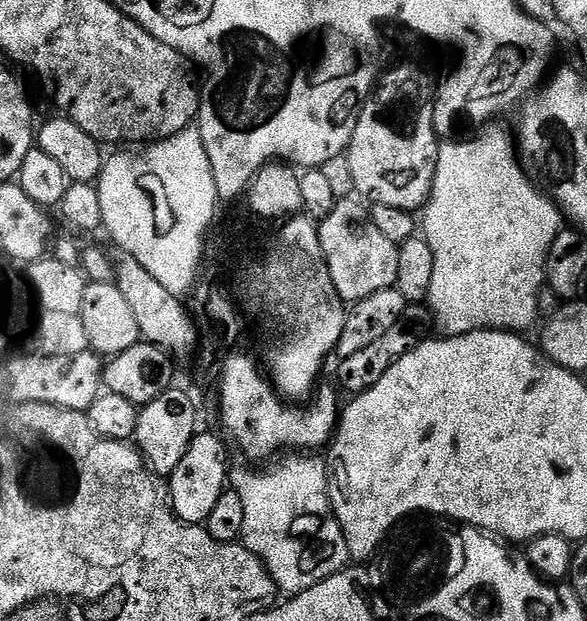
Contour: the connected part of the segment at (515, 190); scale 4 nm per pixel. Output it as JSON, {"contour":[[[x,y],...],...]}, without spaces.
{"contour":[[[488,127],[483,130],[481,137],[472,137],[469,141],[449,140],[441,144],[438,155],[438,167],[432,184],[432,194],[428,196],[428,204],[422,210],[422,236],[430,243],[430,251],[434,251],[434,283],[430,283],[428,292],[427,308],[432,308],[436,316],[436,325],[445,337],[461,337],[467,333],[477,333],[480,329],[499,329],[501,331],[524,331],[536,321],[536,304],[540,301],[540,288],[546,285],[544,275],[544,264],[548,258],[550,247],[554,239],[559,235],[566,218],[559,205],[552,200],[547,192],[538,190],[532,186],[532,181],[527,177],[525,166],[518,156],[517,146],[512,145],[512,137],[504,129],[492,129]]]}

